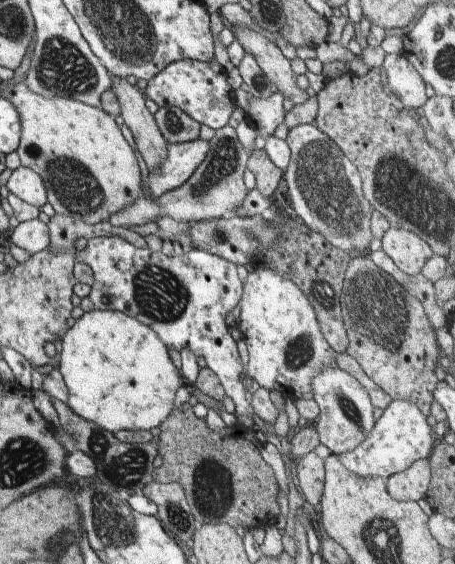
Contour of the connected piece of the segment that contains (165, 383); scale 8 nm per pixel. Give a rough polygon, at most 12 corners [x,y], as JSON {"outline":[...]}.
{"outline":[[85,312],[58,369],[79,417],[159,427],[185,385],[151,327]]}

